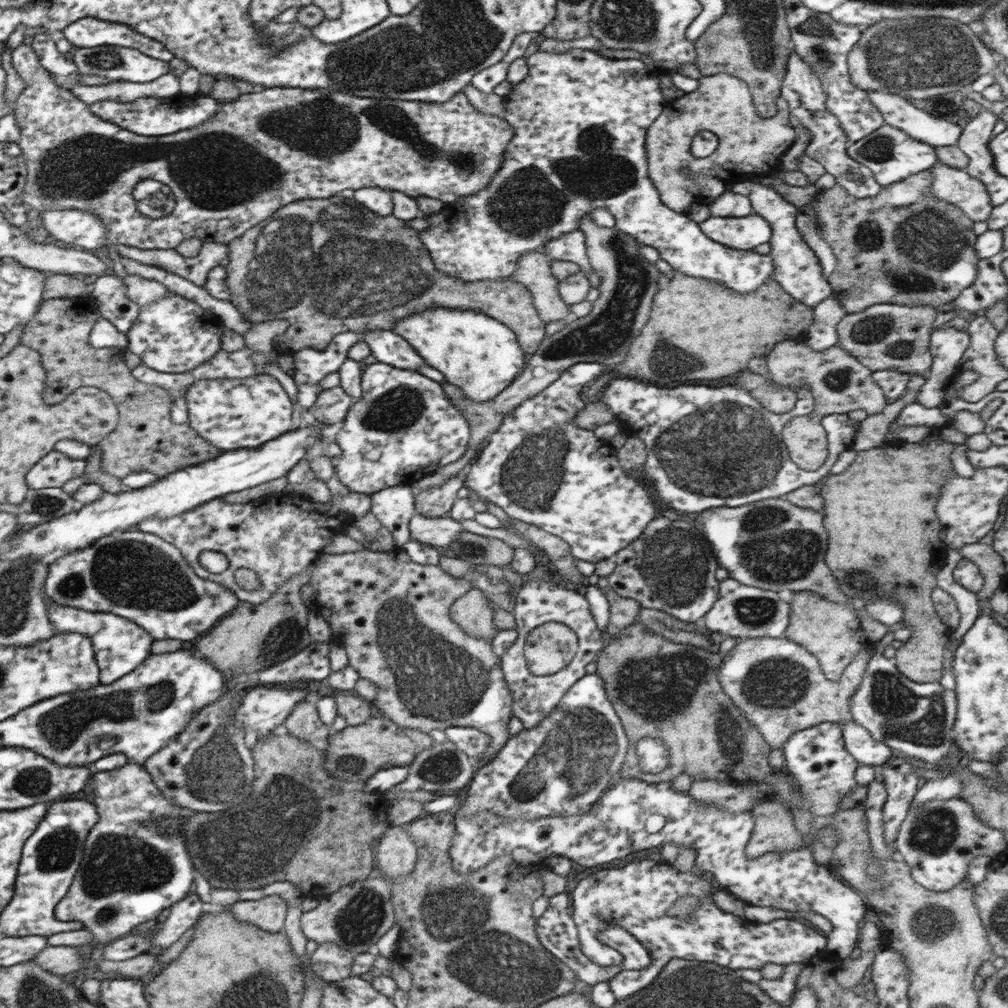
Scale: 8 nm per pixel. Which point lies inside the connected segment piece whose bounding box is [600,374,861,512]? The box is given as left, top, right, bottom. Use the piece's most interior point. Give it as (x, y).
(711, 447)

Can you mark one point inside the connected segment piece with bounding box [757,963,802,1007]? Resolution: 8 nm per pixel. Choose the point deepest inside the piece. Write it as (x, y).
(781, 990)

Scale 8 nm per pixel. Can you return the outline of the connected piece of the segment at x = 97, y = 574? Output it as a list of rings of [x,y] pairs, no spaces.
[[[136,528],[116,531],[99,542],[92,543],[92,546],[84,547],[84,550],[56,557],[49,565],[44,589],[44,594],[50,597],[52,603],[122,616],[140,624],[155,640],[176,639],[183,640],[186,644],[193,644],[196,636],[202,632],[206,634],[206,630],[210,630],[220,620],[220,616],[239,605],[236,593],[222,583],[201,577],[188,564],[182,550],[176,548],[176,545],[165,541],[163,537]]]

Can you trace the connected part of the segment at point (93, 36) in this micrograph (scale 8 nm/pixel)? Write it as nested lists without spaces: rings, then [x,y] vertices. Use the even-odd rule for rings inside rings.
[[[87,17],[69,24],[64,28],[63,33],[66,40],[77,48],[94,48],[104,45],[135,48],[167,63],[175,57],[161,42],[136,32],[126,24]]]

